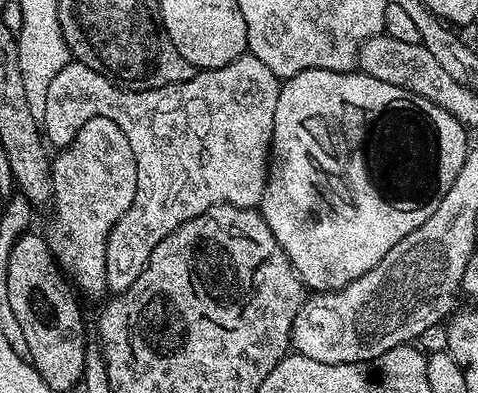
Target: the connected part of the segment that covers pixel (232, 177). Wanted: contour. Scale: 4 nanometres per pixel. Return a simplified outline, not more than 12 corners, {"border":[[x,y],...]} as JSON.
{"border":[[251,53],[149,91],[68,62],[56,149],[106,117],[138,189],[106,241],[130,289],[174,229],[264,196],[281,80]]}

